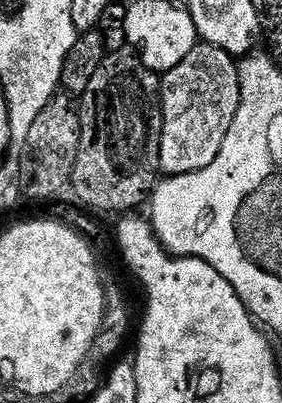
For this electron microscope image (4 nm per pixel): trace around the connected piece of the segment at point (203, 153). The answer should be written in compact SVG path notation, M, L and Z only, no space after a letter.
M195 45L189 52L189 56L185 56L185 60L177 64L177 68L166 71L161 78L159 92L161 129L157 134L159 170L164 175L174 176L209 168L209 164L217 160L217 152L221 152L221 144L225 144L225 136L229 136L229 124L233 124L233 116L237 116L237 108L240 104L239 62L216 46Z

